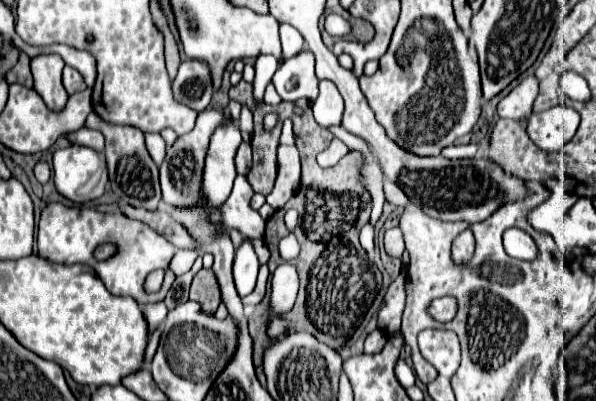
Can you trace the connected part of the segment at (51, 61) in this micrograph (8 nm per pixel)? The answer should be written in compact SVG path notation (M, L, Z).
M36 56L32 58L34 90L42 96L44 104L60 112L68 102L68 92L62 86L62 68L64 60L60 56Z

